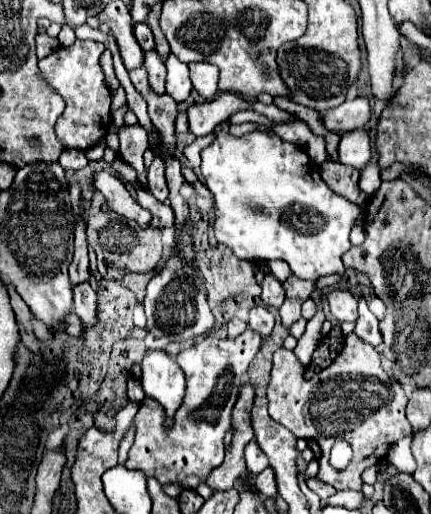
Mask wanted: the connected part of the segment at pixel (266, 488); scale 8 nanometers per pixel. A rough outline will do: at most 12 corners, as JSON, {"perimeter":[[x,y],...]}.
{"perimeter":[[271,467],[255,475],[255,487],[265,497],[277,495],[275,471]]}

